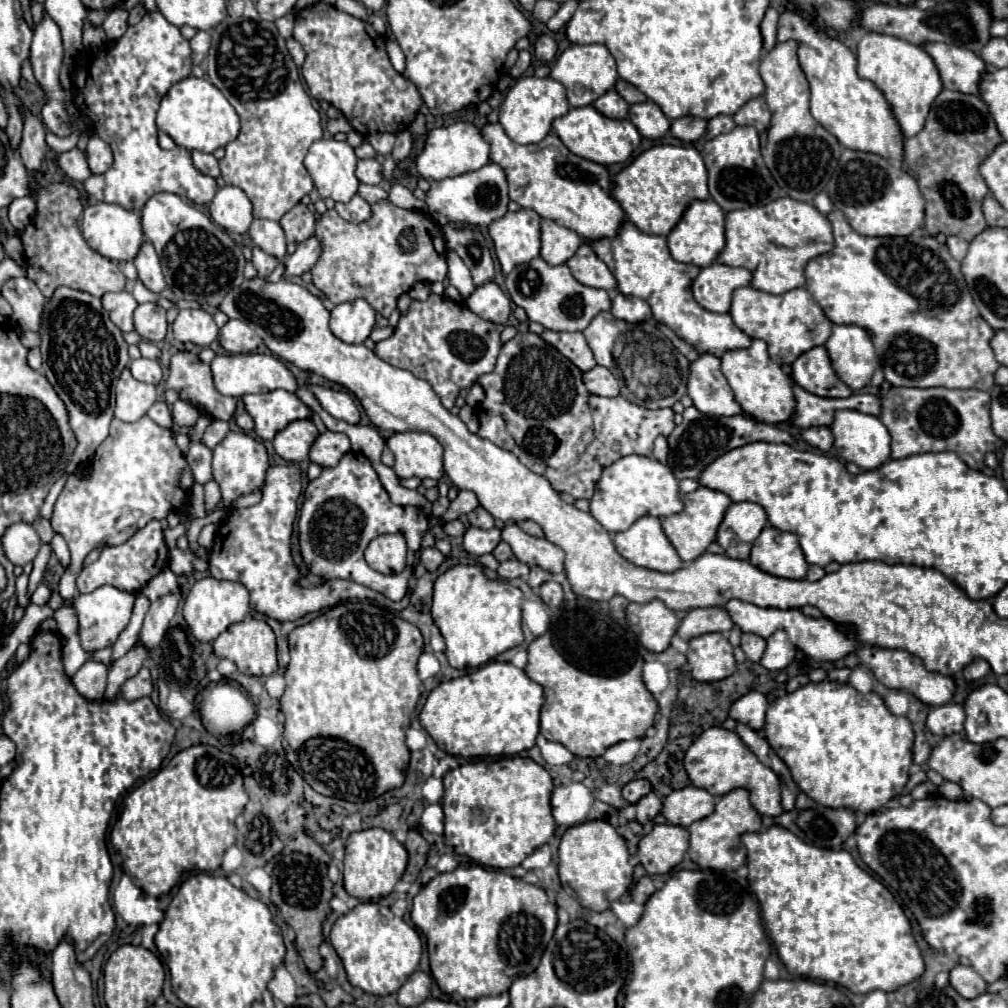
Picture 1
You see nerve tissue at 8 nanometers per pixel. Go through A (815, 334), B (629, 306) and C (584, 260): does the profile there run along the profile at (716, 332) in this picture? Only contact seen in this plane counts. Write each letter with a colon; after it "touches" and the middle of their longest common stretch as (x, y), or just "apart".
A: touches (737, 326)
B: touches (639, 298)
C: touches (603, 262)

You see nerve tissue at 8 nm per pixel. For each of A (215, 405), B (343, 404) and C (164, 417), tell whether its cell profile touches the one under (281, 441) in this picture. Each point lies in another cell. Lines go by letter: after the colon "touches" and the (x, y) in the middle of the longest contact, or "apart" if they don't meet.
A: apart
B: apart
C: apart

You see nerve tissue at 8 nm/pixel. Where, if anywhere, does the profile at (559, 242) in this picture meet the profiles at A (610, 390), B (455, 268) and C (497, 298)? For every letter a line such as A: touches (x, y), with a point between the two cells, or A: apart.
A: apart
B: apart
C: apart

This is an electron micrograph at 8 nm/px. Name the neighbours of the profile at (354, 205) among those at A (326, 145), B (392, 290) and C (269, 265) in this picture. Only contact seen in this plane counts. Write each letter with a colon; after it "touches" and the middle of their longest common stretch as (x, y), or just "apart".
A: touches (347, 201)
B: touches (349, 220)
C: apart

